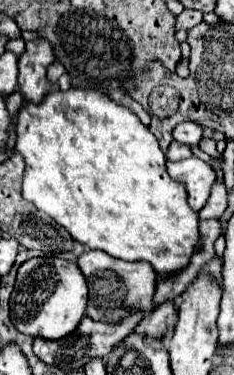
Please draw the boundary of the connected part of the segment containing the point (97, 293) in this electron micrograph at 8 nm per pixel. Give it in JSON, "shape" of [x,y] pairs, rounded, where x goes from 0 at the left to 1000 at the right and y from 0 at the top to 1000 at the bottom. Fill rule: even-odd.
{"shape":[[[363,669],[329,691],[329,712],[346,717],[372,765],[380,765],[380,813],[372,813],[372,845],[406,856],[466,856],[509,861],[526,845],[551,845],[560,835],[611,829],[637,840],[654,829],[654,787],[671,765],[671,733],[645,707],[620,696],[551,701],[491,685],[466,685],[432,669]]]}

